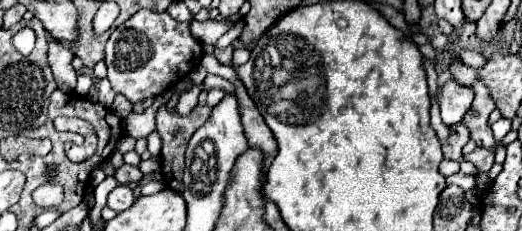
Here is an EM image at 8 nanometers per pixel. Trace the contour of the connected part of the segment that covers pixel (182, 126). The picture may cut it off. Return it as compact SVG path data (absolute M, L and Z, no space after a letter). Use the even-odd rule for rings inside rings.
M204 104L204 106L196 106L188 116L178 116L178 114L170 114L166 106L158 108L156 130L162 138L162 154L160 154L162 176L166 186L176 192L184 190L182 174L184 174L184 152L188 140L206 122L210 110L212 108Z

